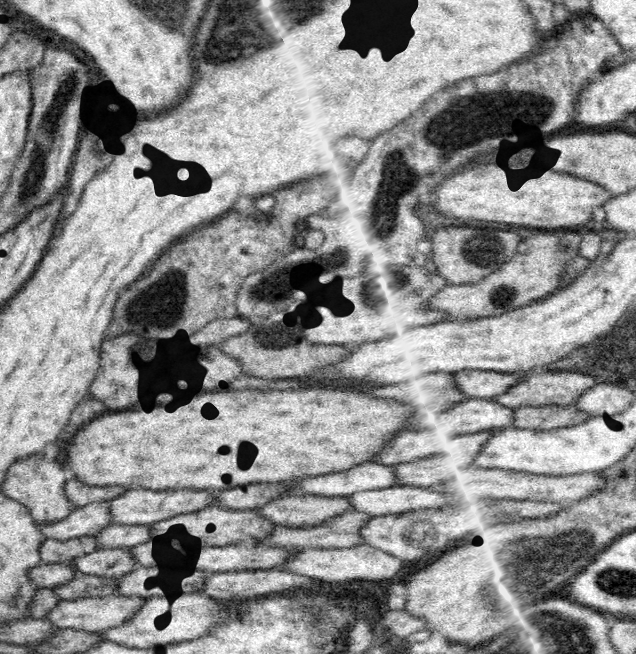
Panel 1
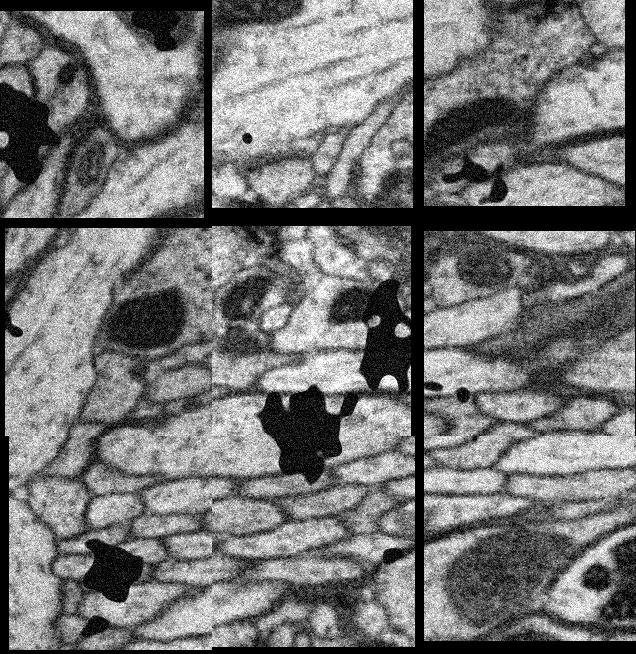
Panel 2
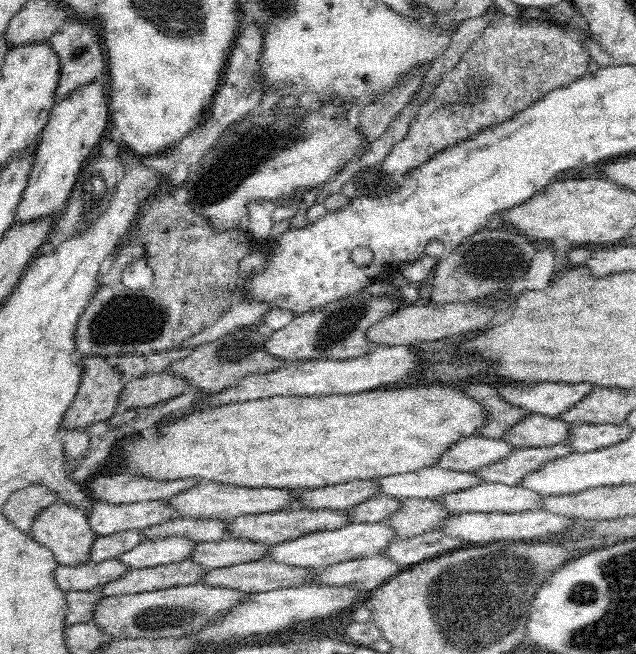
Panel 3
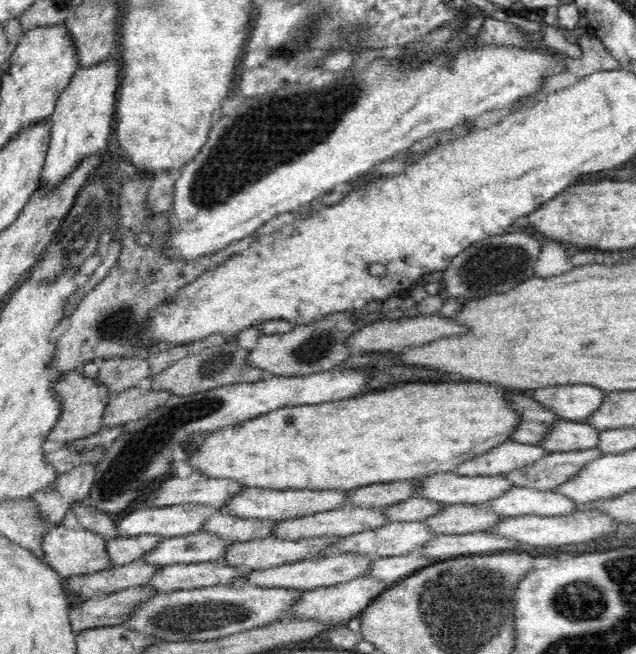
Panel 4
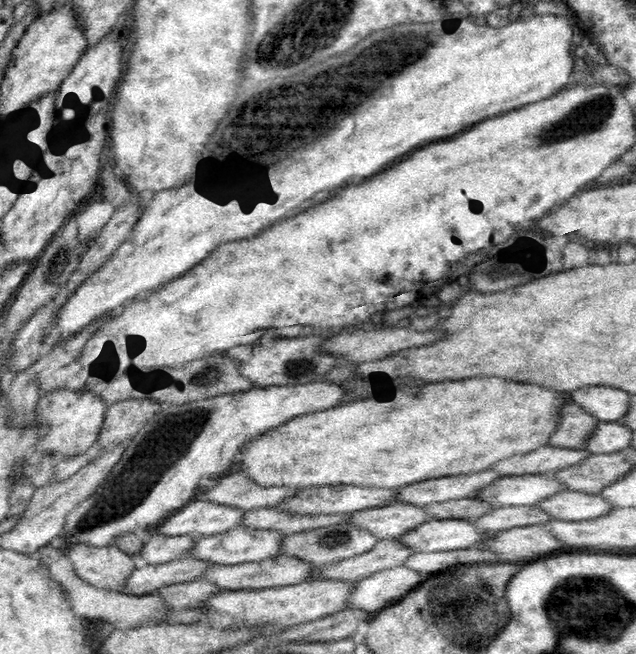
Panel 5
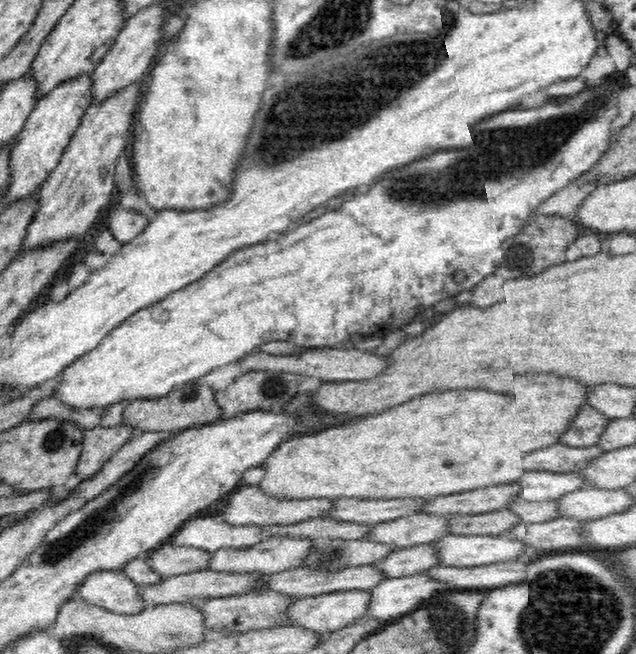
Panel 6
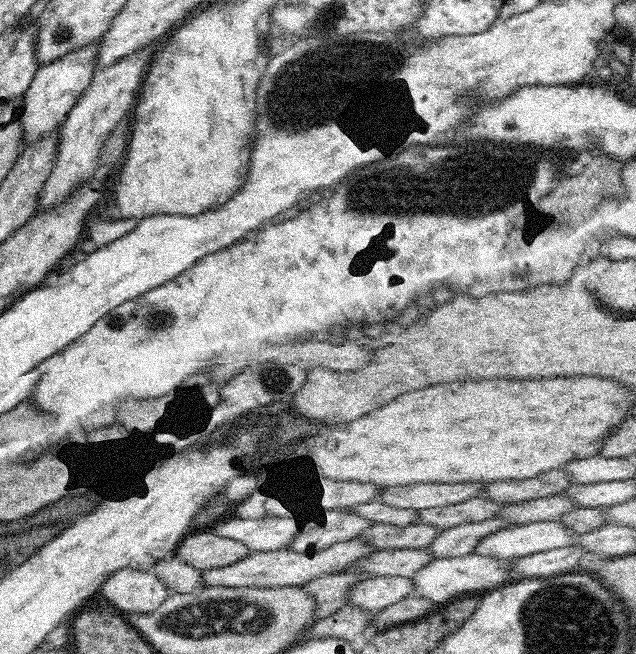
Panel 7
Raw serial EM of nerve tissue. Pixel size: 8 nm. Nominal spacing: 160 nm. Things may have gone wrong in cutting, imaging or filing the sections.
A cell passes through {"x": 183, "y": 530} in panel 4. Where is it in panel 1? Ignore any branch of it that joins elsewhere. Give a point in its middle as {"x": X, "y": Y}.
{"x": 87, "y": 521}

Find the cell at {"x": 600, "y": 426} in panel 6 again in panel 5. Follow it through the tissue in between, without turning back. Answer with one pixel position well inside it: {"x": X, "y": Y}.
{"x": 577, "y": 425}

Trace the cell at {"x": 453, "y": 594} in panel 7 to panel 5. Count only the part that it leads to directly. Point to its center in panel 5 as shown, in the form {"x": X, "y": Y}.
{"x": 383, "y": 590}

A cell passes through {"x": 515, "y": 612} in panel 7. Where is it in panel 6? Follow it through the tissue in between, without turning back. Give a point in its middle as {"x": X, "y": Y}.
{"x": 557, "y": 622}

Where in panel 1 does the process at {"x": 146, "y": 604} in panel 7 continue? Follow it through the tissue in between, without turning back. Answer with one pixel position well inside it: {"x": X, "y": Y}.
{"x": 40, "y": 485}

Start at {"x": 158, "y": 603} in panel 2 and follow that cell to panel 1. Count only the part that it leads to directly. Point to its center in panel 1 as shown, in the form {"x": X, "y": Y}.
{"x": 95, "y": 615}

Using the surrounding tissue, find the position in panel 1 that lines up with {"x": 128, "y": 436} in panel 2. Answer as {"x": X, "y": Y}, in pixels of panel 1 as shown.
{"x": 122, "y": 447}

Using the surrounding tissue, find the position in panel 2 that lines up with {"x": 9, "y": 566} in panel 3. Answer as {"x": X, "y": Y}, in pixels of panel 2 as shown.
{"x": 18, "y": 562}

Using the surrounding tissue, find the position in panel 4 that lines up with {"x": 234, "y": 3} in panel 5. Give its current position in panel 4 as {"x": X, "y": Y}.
{"x": 245, "y": 0}

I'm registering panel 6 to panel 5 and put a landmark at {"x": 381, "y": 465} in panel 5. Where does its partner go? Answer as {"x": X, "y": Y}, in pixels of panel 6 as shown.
{"x": 372, "y": 477}

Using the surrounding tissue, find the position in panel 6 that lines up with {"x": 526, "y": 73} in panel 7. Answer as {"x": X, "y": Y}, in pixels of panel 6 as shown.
{"x": 540, "y": 60}

